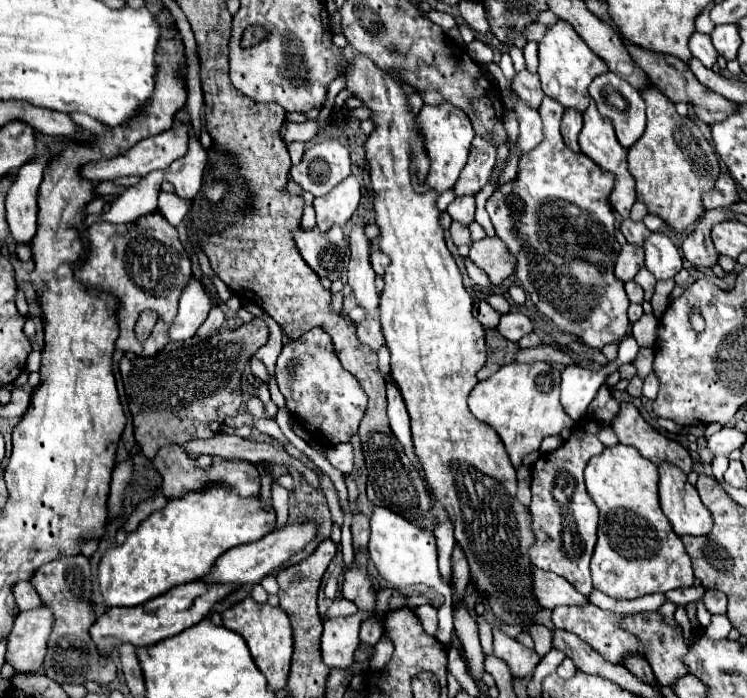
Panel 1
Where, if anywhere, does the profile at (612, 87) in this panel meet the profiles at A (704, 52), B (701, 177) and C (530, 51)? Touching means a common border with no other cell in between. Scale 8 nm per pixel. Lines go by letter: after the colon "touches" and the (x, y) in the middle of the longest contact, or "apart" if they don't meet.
A: apart
B: touches (645, 118)
C: apart

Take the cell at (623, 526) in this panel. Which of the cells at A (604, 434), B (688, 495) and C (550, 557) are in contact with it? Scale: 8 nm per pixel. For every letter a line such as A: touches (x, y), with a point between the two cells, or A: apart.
A: touches (612, 445)
B: touches (660, 505)
C: touches (598, 514)

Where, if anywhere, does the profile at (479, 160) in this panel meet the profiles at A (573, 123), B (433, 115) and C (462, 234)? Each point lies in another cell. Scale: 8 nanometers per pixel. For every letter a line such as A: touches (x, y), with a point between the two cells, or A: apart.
A: apart
B: touches (466, 161)
C: apart

